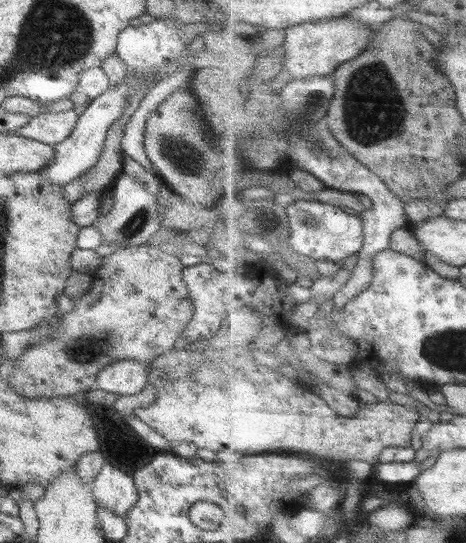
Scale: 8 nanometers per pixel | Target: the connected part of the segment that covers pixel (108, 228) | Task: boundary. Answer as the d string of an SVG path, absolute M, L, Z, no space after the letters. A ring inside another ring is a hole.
M124 172L115 177L109 189L113 195L114 205L106 216L100 215L92 224L101 234L102 244L116 250L116 246L129 248L150 243L162 229L160 217L156 213L157 197L149 194L142 184L135 182L135 179L131 179Z

